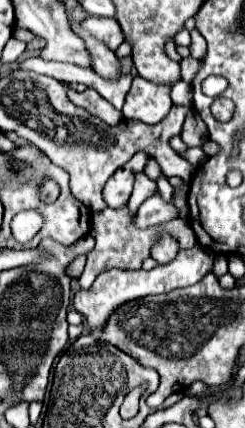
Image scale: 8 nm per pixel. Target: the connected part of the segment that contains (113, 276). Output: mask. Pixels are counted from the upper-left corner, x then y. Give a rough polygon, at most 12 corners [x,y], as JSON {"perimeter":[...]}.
{"perimeter":[[195,245],[151,271],[109,269],[75,295],[97,331],[119,305],[197,283],[215,253]]}

